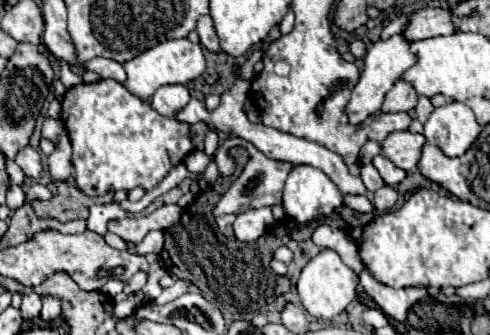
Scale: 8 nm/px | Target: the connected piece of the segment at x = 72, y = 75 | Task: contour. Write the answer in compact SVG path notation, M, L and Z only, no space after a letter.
M59 61L59 73L61 73L61 83L67 89L71 89L71 87L81 83L81 75L75 69L71 69L71 65L67 61Z

